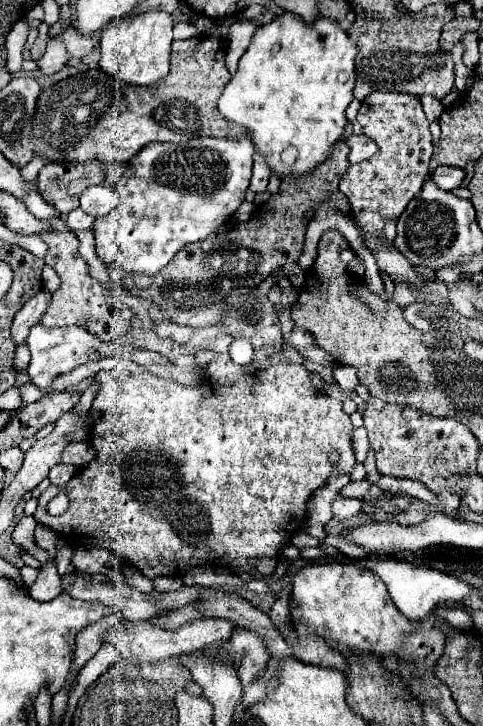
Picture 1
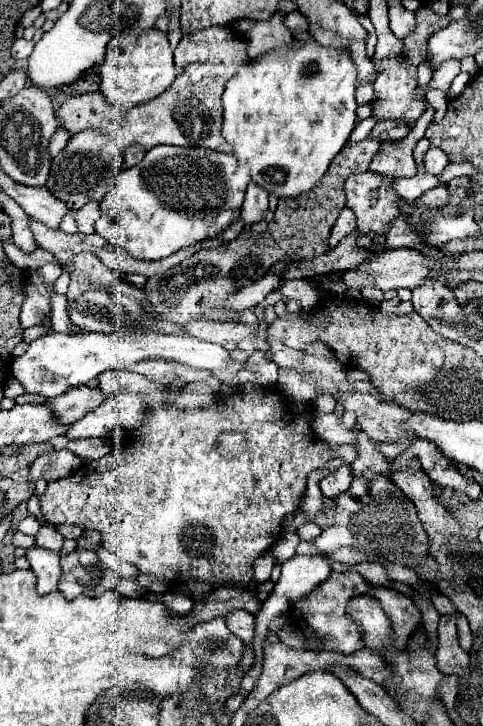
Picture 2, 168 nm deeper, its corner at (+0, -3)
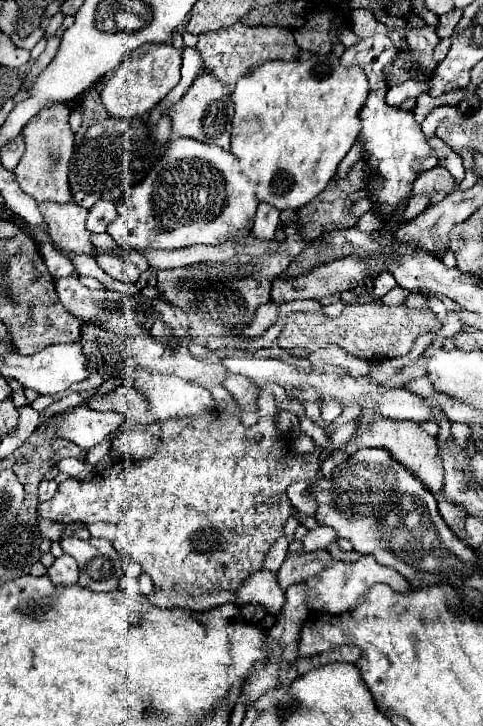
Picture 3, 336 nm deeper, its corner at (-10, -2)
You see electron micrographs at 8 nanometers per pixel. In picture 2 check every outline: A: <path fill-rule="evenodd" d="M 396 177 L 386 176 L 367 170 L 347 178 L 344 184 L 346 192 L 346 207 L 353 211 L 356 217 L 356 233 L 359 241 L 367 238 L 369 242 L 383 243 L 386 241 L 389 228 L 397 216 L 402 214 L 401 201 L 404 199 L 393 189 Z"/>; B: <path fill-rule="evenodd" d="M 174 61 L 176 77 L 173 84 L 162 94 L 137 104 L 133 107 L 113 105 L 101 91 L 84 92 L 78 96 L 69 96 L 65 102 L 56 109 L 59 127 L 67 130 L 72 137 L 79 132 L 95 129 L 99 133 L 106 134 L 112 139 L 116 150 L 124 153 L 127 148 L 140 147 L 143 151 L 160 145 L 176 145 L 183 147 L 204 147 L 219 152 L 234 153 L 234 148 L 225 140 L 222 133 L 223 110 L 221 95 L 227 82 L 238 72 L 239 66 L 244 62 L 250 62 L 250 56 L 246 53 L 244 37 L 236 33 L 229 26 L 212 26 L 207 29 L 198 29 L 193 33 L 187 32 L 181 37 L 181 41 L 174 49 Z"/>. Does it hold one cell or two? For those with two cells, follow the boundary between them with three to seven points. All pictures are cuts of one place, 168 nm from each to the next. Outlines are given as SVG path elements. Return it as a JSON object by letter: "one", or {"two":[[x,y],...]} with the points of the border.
{"A":"one","B":"one"}

